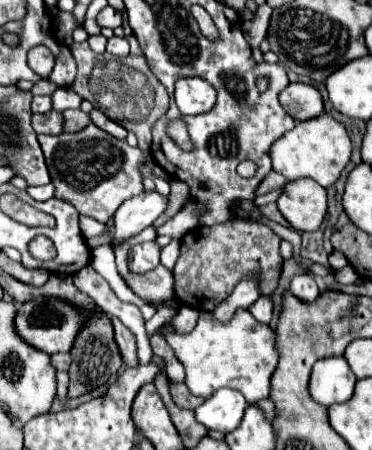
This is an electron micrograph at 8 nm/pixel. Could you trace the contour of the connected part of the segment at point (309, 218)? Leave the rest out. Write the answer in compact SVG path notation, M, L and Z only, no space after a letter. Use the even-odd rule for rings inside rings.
M297 179L285 187L277 205L293 229L317 231L327 213L327 191L313 179Z

